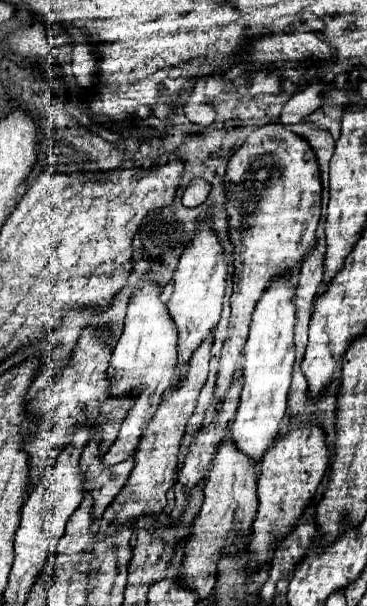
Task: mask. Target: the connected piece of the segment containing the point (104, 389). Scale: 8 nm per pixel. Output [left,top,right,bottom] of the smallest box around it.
[26,326,134,490]

